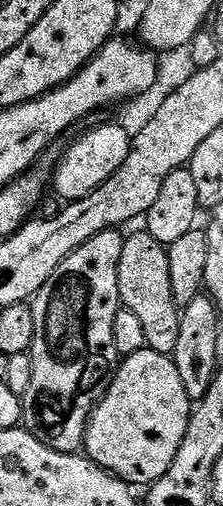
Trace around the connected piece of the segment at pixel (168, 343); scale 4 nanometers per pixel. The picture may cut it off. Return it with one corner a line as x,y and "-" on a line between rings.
145,232
127,237
120,252
120,268
118,269
118,301
125,309
131,310
142,321
144,340
147,347
161,354
173,355
176,340
180,337
180,320
182,312
172,296
172,275
168,272
167,247

